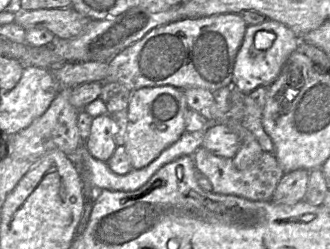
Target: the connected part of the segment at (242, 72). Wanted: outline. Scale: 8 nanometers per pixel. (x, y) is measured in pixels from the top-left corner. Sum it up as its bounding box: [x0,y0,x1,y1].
[232,19,300,94]

